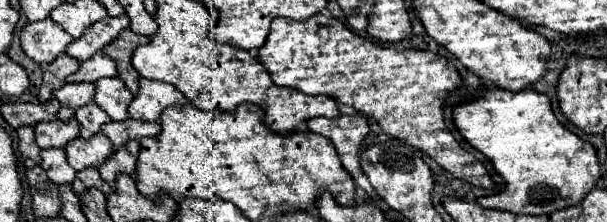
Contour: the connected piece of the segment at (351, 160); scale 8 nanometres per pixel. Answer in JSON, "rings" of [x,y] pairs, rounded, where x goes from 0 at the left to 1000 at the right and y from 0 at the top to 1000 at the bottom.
{"rings":[[[562,518],[558,545],[539,545],[535,527],[519,527],[506,545],[506,572],[522,608],[539,617],[552,653],[565,752],[575,770],[585,824],[605,815],[605,797],[591,752],[598,626],[608,608],[608,554],[598,518],[585,518],[585,527]]]}

